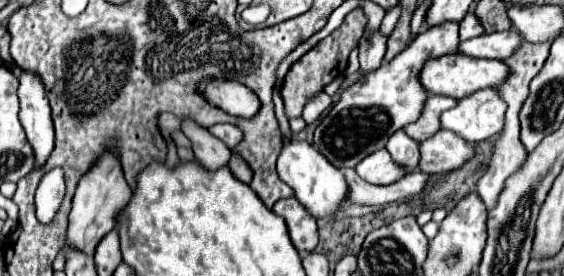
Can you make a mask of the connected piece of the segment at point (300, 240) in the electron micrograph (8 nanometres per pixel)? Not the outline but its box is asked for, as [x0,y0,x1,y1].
[272,198,318,252]

